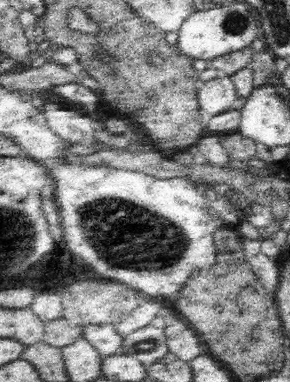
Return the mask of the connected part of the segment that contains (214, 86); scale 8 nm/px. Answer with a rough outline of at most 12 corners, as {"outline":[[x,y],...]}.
{"outline":[[229,77],[200,85],[197,101],[213,116],[235,108],[238,98]]}

